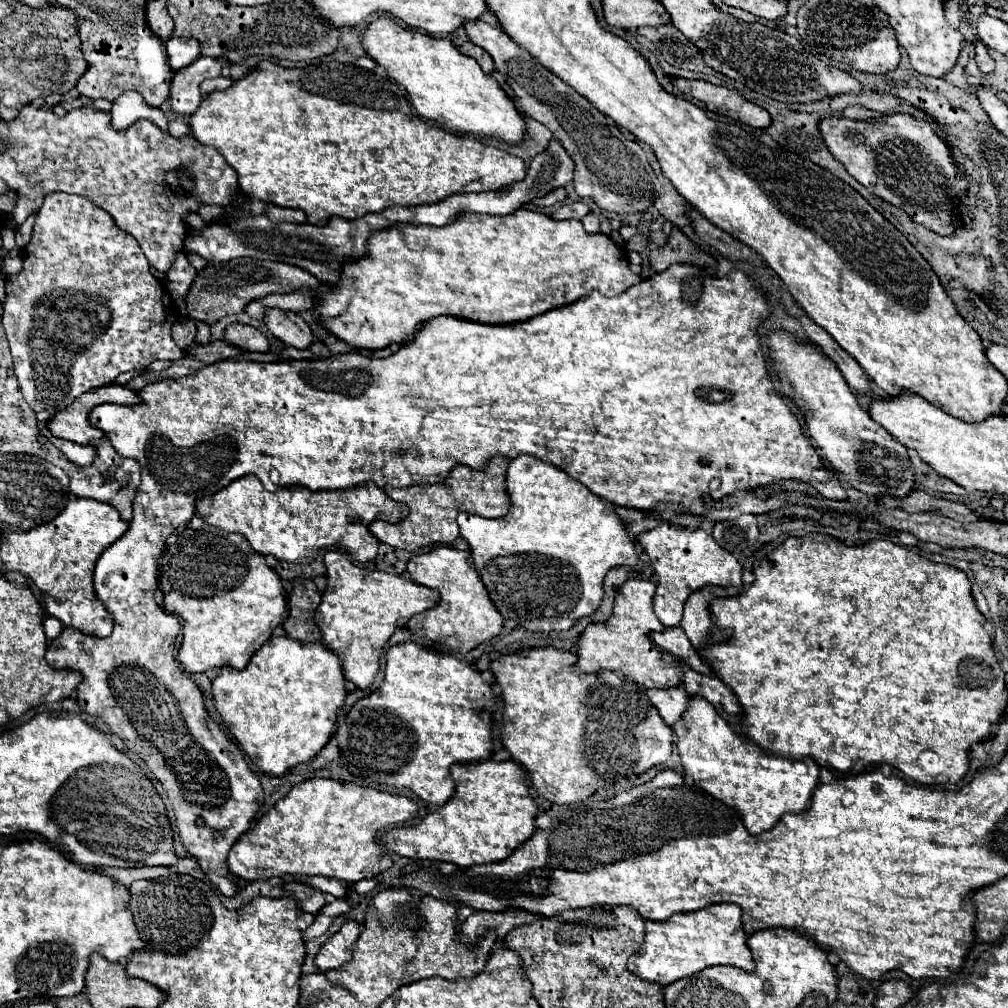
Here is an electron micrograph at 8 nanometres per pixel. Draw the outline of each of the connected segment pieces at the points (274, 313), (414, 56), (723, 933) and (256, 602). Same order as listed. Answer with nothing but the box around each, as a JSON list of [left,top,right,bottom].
[[264,308,314,350],[360,14,526,144],[628,904,756,986],[160,526,288,672]]

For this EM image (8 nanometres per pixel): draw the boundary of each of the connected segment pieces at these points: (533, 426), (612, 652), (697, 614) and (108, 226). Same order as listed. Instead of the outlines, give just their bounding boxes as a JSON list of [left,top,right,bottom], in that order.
[[46,264,846,898],[576,578,684,688],[680,586,732,650],[2,192,184,466]]

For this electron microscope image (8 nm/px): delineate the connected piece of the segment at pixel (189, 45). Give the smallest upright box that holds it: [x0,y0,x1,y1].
[164,38,200,70]

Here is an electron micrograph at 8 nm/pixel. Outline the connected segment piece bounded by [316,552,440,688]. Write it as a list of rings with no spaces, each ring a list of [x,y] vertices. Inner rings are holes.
[[[326,552],[324,564],[328,588],[316,612],[316,622],[322,630],[324,644],[340,656],[344,674],[350,682],[354,682],[358,688],[370,688],[378,674],[380,656],[390,636],[398,628],[404,628],[414,614],[434,608],[440,602],[440,592],[420,586],[406,576],[364,570],[338,552]]]

